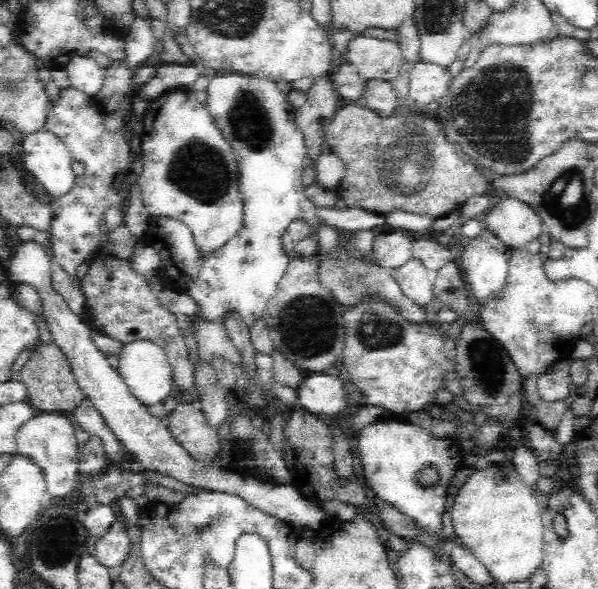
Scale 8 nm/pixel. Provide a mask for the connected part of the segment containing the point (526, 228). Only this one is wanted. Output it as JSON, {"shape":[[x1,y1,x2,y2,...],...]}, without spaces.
{"shape":[[515,198,501,200,483,216,483,220,503,244,521,250,525,250,531,240,537,240,545,230,539,212,531,204]]}

